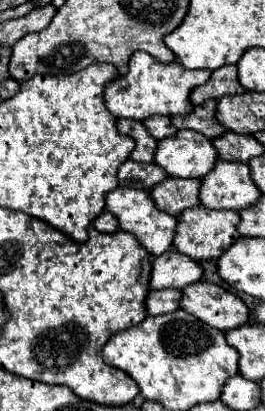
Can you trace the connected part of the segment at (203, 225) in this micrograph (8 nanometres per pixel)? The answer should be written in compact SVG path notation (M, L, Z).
M198 205L196 209L186 209L178 219L178 233L174 237L174 247L180 253L184 253L196 261L218 259L240 237L238 223L240 223L240 215L230 209L216 211L216 209L208 209L202 205Z

